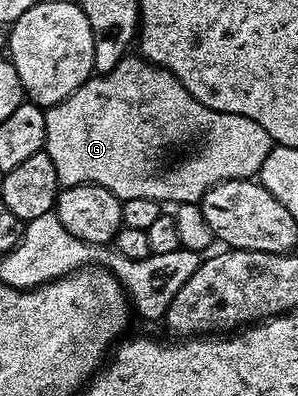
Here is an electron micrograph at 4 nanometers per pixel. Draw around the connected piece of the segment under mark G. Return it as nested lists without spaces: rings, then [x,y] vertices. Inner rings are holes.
[[[125,57],[116,64],[110,73],[93,74],[68,99],[63,99],[54,107],[45,110],[46,141],[44,146],[54,169],[58,173],[61,188],[93,183],[110,189],[123,201],[134,197],[150,197],[161,205],[179,205],[182,203],[199,203],[213,187],[231,179],[252,179],[259,176],[262,161],[274,146],[270,133],[236,113],[212,111],[199,103],[184,86],[166,70],[165,67],[148,62],[143,57]],[[191,139],[197,139],[196,155],[189,157],[185,163],[177,165],[173,171],[156,172],[156,162],[171,147],[180,147]]]

